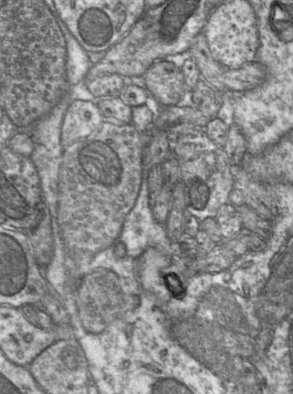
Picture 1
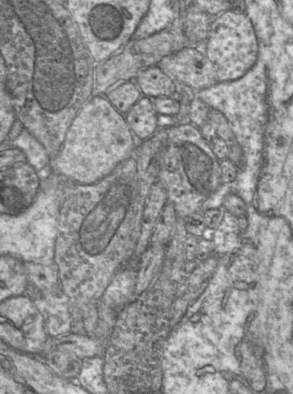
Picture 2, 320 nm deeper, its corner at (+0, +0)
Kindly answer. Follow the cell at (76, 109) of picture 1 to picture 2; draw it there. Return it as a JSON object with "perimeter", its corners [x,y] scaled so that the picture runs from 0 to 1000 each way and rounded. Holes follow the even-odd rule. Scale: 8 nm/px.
{"perimeter":[[[314,244],[249,299],[212,373],[171,406],[160,434],[259,464],[321,467],[372,444],[410,411],[454,393],[461,376],[464,353],[427,292],[399,282],[358,244]]]}

